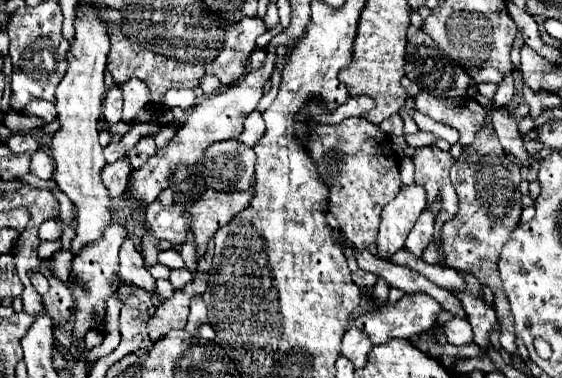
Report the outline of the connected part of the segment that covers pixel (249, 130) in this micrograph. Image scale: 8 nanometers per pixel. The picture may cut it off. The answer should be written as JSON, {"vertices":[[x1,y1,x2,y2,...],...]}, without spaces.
{"vertices":[[254,110,248,116,248,120,244,122,244,132,240,134,240,142,254,148,256,142,262,138,262,134,264,134,264,120,262,120,262,114,258,110]]}

